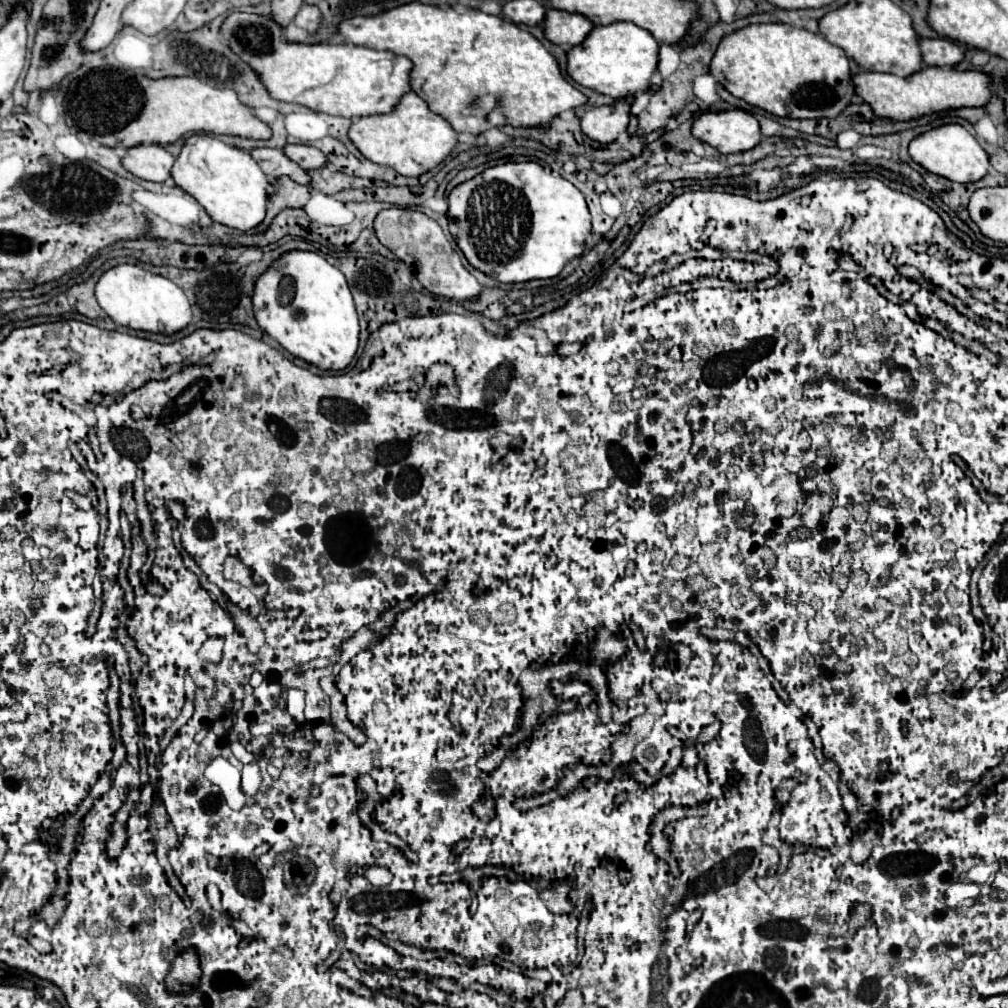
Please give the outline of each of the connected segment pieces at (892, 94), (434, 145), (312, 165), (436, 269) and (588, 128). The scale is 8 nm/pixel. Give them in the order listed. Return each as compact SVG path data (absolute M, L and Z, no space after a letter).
M923 67L911 77L897 77L891 73L859 73L853 77L857 85L857 95L873 107L879 117L889 117L895 121L911 121L929 113L961 109L961 107L985 107L991 99L989 77L979 71L957 71L951 67Z
M409 91L395 111L387 115L357 117L349 129L351 141L373 163L391 165L403 177L419 177L439 163L443 163L457 145L457 131L441 115L433 113L429 105Z
M287 145L283 151L285 151L285 155L289 159L293 159L299 167L303 167L307 171L309 169L321 169L321 167L325 167L329 163L327 157L319 149L315 149L311 145Z
M391 207L377 215L375 233L377 233L379 241L387 249L391 249L413 271L413 275L421 281L421 285L427 291L431 291L439 297L455 299L455 301L471 301L471 299L479 297L479 293L481 293L479 281L463 267L459 255L449 245L439 223L429 219L425 213L415 211L415 209Z
M619 99L615 105L587 109L581 117L583 133L601 145L617 141L617 137L627 131L627 125L629 125L629 103L625 99Z

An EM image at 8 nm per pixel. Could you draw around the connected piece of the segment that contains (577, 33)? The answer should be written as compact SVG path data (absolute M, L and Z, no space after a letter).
M551 9L547 11L545 17L545 37L557 45L581 45L585 37L591 33L595 25L589 21L589 17L581 13L569 13L561 9Z

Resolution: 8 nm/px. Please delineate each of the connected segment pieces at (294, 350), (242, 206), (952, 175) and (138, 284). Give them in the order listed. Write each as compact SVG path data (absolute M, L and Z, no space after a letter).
M289 251L255 283L253 311L259 327L293 357L319 369L345 369L359 349L359 317L345 275L313 251Z
M199 133L187 139L173 165L173 181L177 187L193 195L215 221L227 227L251 231L265 219L269 197L269 181L265 173L247 151L225 145L215 137Z
M943 125L939 129L931 129L931 131L915 137L909 145L909 155L915 163L925 167L927 171L941 175L949 181L957 181L957 183L979 181L989 171L989 157L985 153L985 149L961 125Z
M117 265L103 273L95 289L101 309L117 323L135 331L173 335L191 323L191 305L185 293L169 279L141 269L139 265Z

